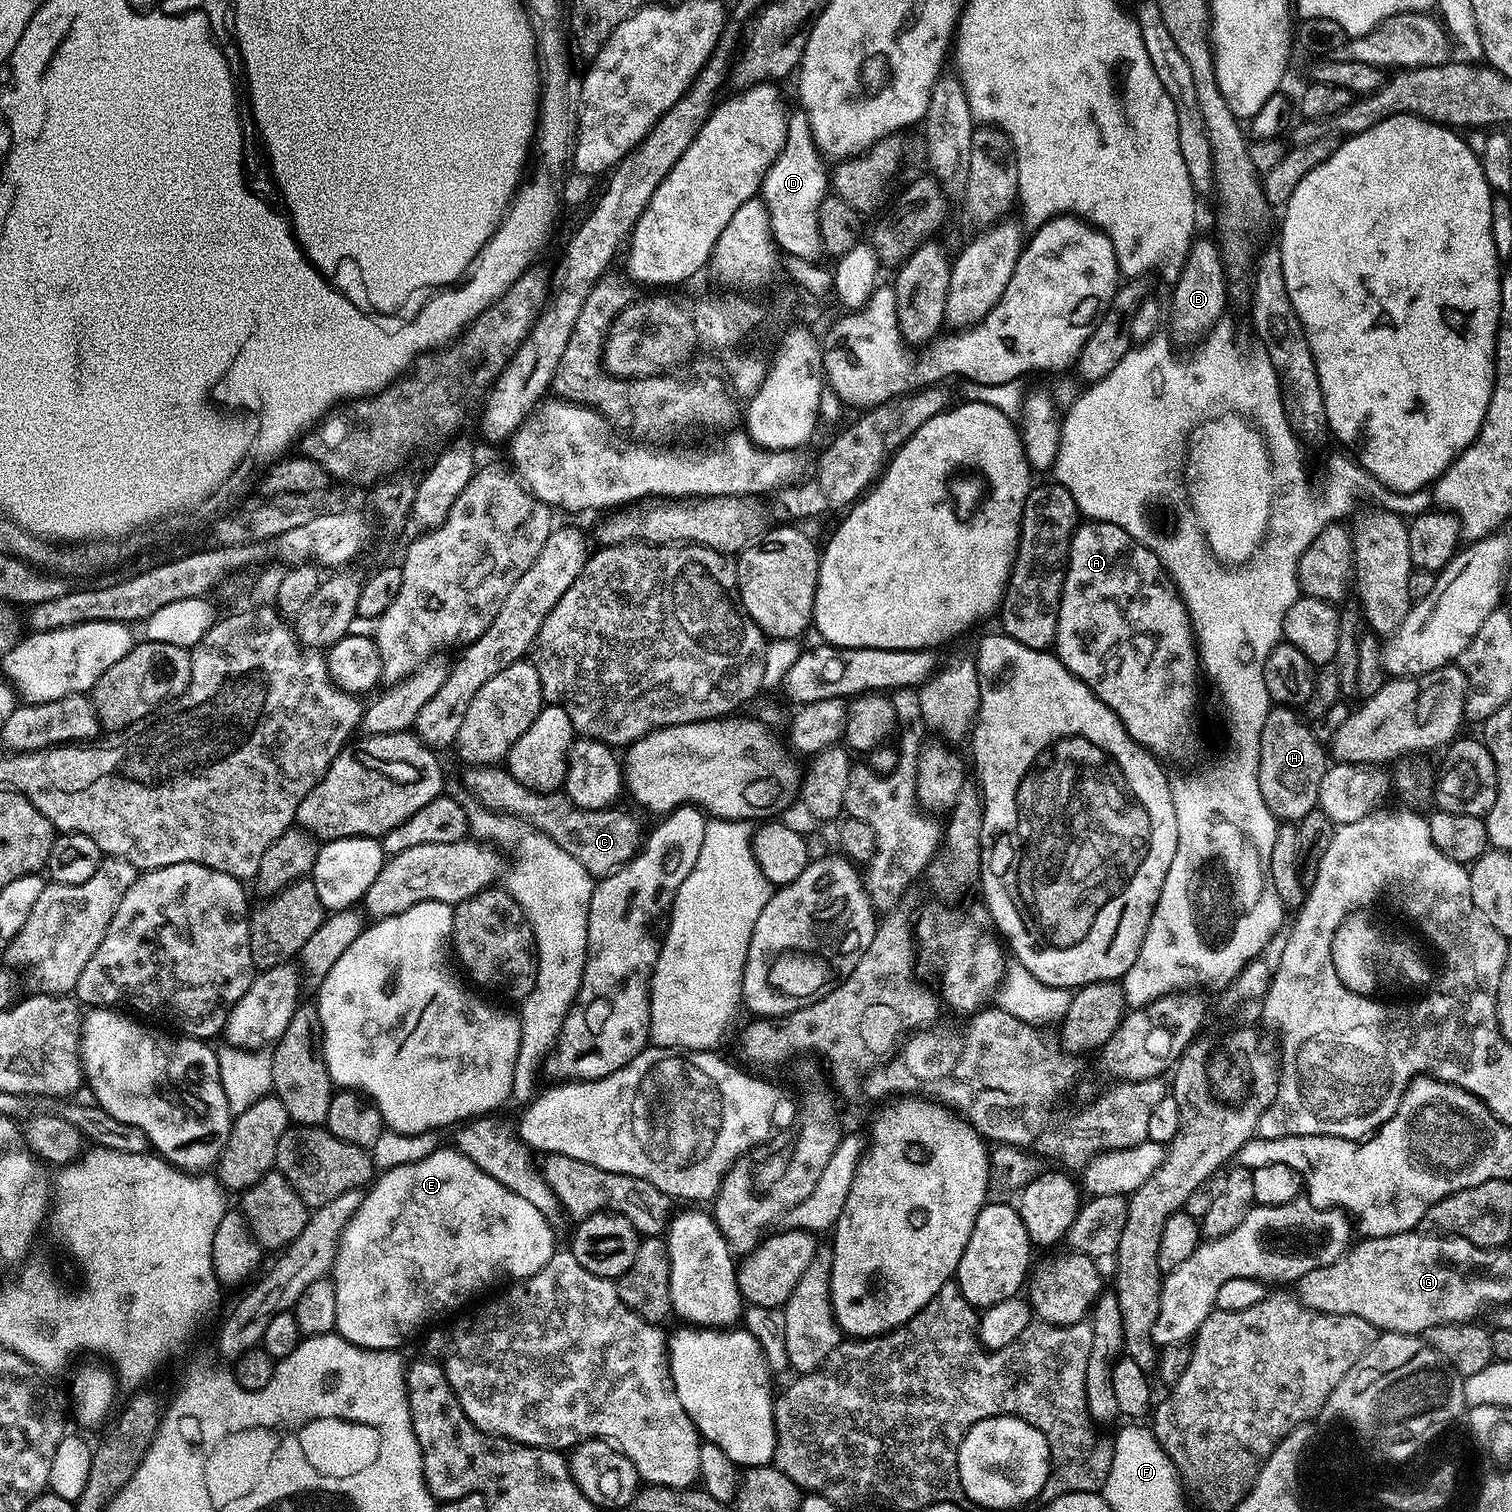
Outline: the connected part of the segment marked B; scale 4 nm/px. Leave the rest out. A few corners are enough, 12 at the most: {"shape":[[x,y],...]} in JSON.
{"shape":[[1193,239],[1172,288],[1173,345],[1199,345],[1225,315],[1217,241]]}

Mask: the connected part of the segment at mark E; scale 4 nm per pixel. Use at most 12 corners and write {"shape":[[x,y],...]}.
{"shape":[[455,1147],[381,1171],[336,1241],[336,1332],[399,1349],[558,1251]]}

